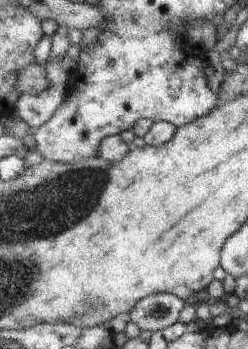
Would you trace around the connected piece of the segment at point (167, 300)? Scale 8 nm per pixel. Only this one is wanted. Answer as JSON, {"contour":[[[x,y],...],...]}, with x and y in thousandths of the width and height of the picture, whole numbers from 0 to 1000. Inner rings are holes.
{"contour":[[[629,842],[573,860],[524,897],[524,914],[569,946],[645,954],[722,920],[754,865],[702,842]]]}

